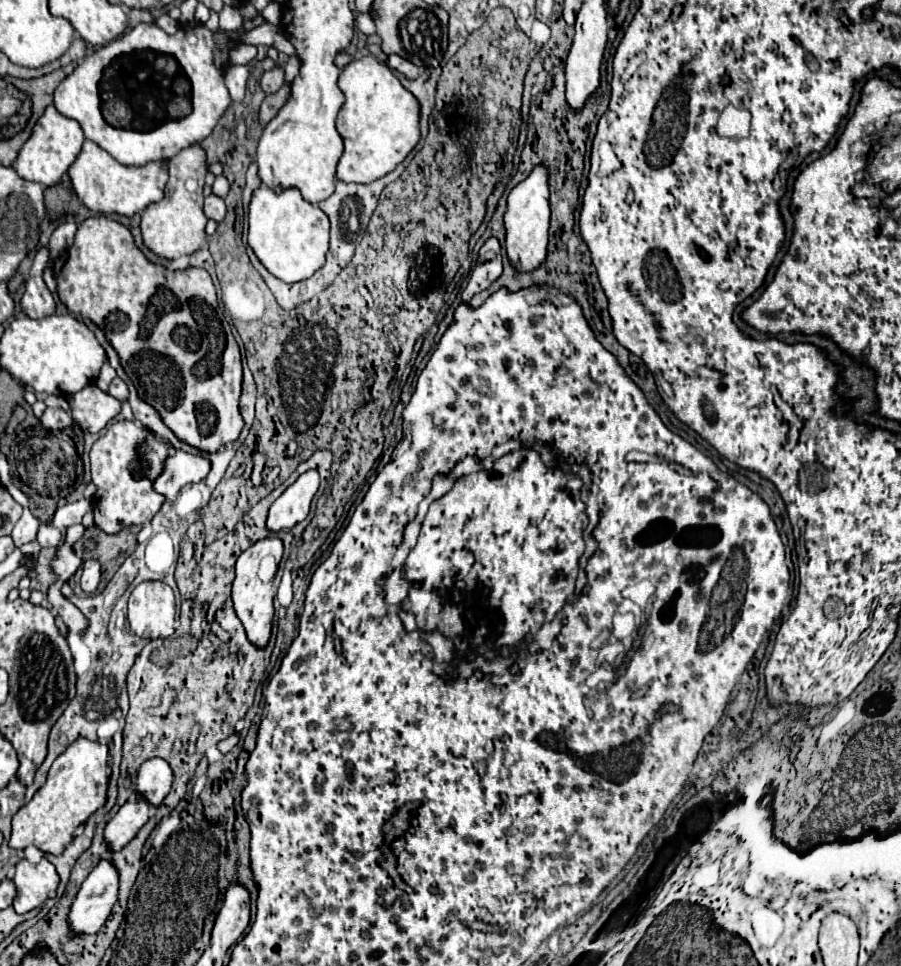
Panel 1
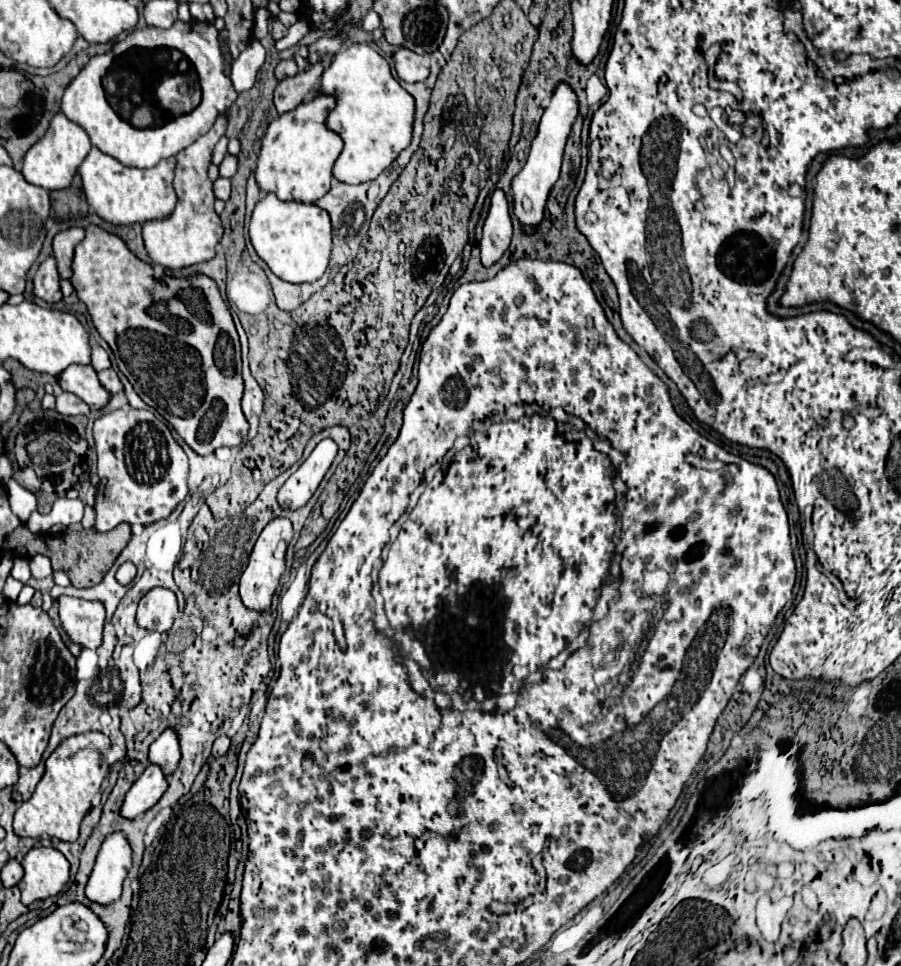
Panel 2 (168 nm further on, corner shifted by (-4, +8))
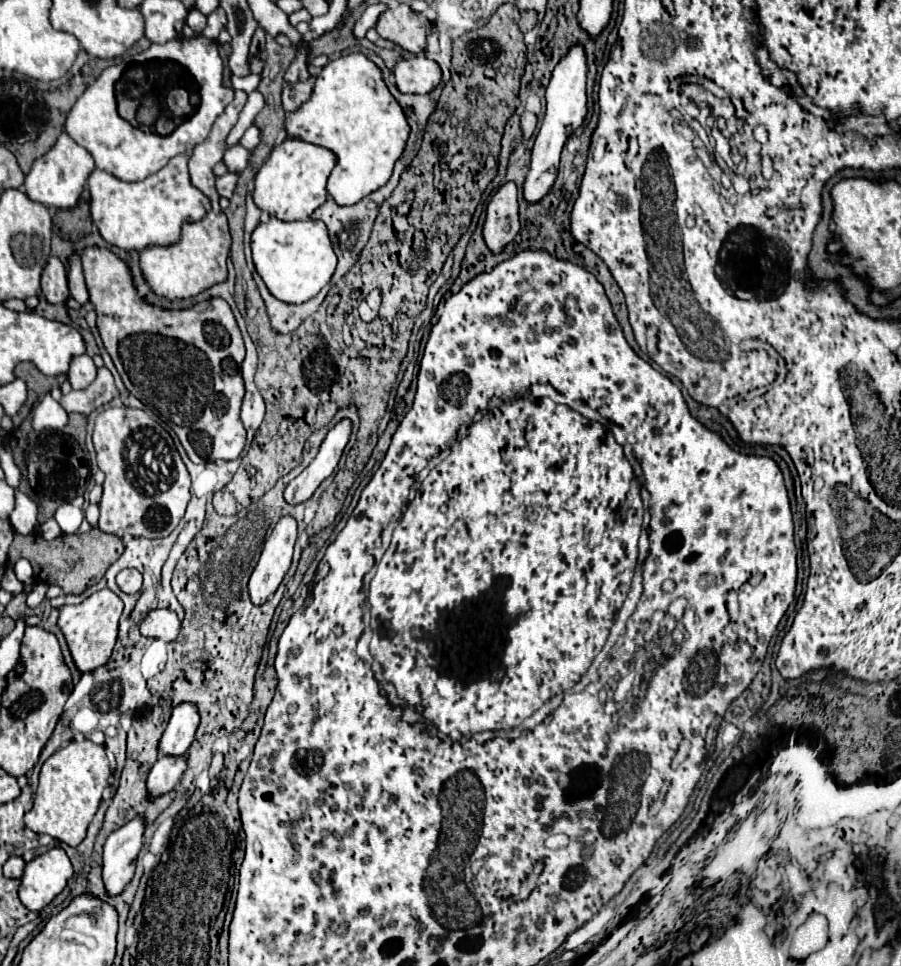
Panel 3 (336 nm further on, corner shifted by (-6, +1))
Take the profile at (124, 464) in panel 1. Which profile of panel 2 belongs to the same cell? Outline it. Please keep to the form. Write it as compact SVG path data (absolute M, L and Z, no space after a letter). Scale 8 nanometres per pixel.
M124 407L116 409L112 413L104 413L94 421L94 441L96 441L96 453L98 453L98 493L96 493L96 529L98 531L110 531L120 523L140 523L150 525L154 521L166 519L176 505L188 495L189 463L182 447L174 441L168 423L162 417L156 417L148 409L134 409Z

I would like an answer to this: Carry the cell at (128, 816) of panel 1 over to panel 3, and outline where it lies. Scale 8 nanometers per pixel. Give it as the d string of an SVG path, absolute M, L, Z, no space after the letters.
M160 756L156 764L152 766L146 788L148 788L148 798L158 798L166 792L172 792L174 786L180 782L182 774L186 770L186 758L174 758L174 756Z

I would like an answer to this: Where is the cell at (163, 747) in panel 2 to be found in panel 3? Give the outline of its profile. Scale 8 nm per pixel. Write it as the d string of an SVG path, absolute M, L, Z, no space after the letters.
M180 704L172 710L168 728L162 734L158 752L164 756L184 756L194 740L200 716L194 704Z

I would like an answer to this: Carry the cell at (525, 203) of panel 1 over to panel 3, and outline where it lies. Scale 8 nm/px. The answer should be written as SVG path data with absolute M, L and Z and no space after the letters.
M574 46L554 68L550 84L546 88L546 114L540 132L534 140L532 162L522 188L528 204L538 204L552 190L558 174L562 148L570 138L570 134L584 122L584 118L586 118L586 56L584 56L584 48Z

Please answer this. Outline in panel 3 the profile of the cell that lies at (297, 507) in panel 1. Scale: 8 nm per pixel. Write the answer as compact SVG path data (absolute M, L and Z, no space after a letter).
M342 420L338 422L328 436L324 438L320 452L316 454L316 458L302 470L300 476L296 476L284 492L284 500L292 506L306 502L316 488L334 472L334 468L340 462L340 456L344 452L344 446L348 444L350 438L350 420Z

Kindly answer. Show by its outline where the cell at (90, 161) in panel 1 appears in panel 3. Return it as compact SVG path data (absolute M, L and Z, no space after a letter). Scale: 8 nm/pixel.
M178 154L174 156L162 170L158 170L156 174L140 180L140 182L124 182L100 168L96 168L90 176L88 176L88 188L90 188L90 212L92 212L92 220L98 226L100 236L110 242L112 246L124 248L124 250L142 250L146 246L154 246L154 244L174 244L180 240L180 226L182 222L190 220L196 222L200 220L208 210L210 210L210 200L190 184L190 176L188 176L188 154Z

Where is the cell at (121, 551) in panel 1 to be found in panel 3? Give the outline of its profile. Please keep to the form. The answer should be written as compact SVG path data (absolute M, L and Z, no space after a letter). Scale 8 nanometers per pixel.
M92 528L86 534L62 534L50 542L46 542L40 534L16 534L8 552L8 566L26 558L34 568L36 580L62 586L66 594L82 594L86 588L102 580L106 570L120 558L122 550L124 544L118 536L104 534L98 528Z

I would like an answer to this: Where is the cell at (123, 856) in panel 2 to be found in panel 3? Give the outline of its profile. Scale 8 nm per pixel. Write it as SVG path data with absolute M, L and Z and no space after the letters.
M142 818L130 820L126 826L114 830L104 844L102 880L108 896L118 896L132 880L136 868L136 856L142 846Z

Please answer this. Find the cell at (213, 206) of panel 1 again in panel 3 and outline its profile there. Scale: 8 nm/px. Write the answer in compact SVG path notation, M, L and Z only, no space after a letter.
M226 172L224 176L216 178L216 192L224 198L230 198L232 192L234 192L234 186L236 186L236 180L238 180L238 174L232 174L232 172Z

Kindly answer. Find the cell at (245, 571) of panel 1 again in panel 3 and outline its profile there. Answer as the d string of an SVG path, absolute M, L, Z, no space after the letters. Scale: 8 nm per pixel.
M286 516L274 526L272 534L264 542L260 560L250 576L248 592L252 604L260 606L268 602L268 598L276 592L276 588L280 586L290 568L294 542L296 542L296 520L292 516Z

